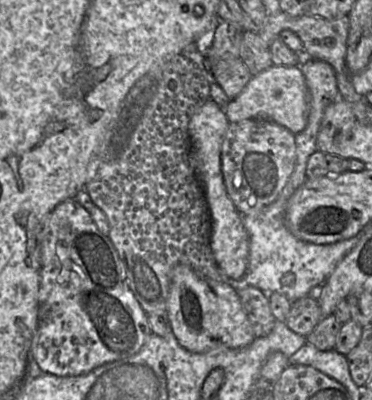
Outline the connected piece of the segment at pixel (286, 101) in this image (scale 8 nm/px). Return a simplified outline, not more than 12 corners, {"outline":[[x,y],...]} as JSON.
{"outline":[[272,65],[226,104],[230,123],[265,118],[296,135],[309,94],[300,66]]}

